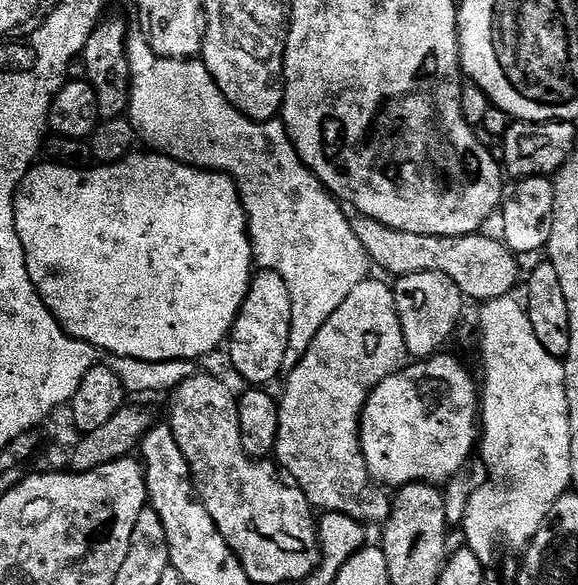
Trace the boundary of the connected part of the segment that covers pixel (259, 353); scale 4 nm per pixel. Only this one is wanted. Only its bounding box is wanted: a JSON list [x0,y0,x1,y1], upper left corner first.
[226,271,294,386]

